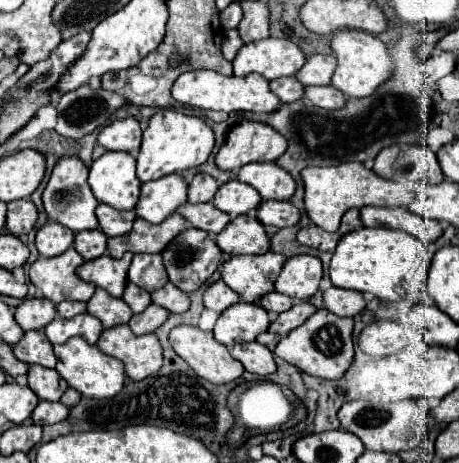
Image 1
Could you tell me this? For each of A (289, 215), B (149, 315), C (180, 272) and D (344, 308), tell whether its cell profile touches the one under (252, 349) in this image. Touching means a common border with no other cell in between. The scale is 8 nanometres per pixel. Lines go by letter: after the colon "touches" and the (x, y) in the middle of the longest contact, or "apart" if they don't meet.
A: apart
B: apart
C: apart
D: apart

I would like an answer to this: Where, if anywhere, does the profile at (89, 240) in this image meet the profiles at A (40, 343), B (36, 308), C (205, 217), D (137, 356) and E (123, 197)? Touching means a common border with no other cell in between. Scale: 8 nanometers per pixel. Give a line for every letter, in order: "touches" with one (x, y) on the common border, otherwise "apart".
A: apart
B: apart
C: apart
D: apart
E: apart

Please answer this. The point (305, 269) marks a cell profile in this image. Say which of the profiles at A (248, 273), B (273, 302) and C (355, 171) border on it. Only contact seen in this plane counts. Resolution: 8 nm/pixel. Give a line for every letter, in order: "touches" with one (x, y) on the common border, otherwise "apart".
A: touches (278, 273)
B: touches (285, 295)
C: apart

